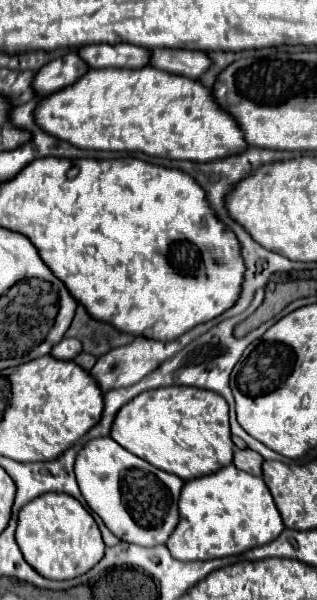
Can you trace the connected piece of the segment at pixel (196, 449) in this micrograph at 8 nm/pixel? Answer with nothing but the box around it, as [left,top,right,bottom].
[111,386,233,480]

